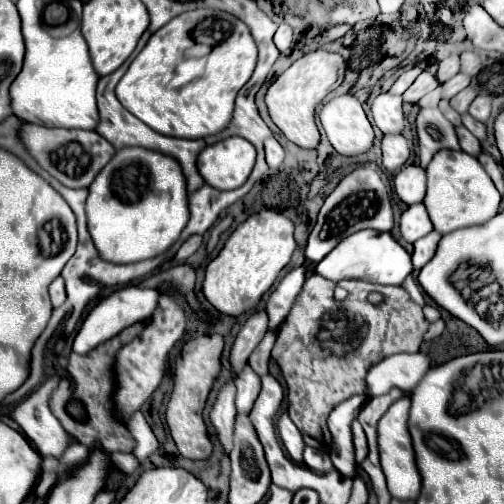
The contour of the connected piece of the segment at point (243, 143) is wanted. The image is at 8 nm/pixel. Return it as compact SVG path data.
M229 137L205 147L197 157L197 169L203 181L219 191L241 187L255 165L255 149L247 139Z

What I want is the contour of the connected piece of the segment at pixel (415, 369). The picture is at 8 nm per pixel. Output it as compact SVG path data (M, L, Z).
M399 353L383 359L367 373L367 397L385 395L391 387L409 393L427 373L429 363L431 359L425 353Z

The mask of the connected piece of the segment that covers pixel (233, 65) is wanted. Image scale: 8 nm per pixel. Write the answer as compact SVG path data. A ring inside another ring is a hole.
M193 9L171 19L167 25L163 25L159 31L151 35L143 51L133 59L127 73L119 81L117 95L119 101L151 129L171 137L203 139L207 135L215 135L223 131L229 125L237 91L253 75L255 63L257 63L257 45L251 37L249 27L241 19L217 9ZM195 43L219 43L219 45L211 47L211 53L203 57L185 59L185 49L193 47Z

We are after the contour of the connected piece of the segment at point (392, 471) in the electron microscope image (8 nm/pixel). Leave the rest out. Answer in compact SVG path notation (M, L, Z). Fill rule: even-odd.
M397 399L387 413L377 423L377 443L379 443L379 463L387 481L387 489L395 499L417 499L419 497L419 471L415 467L415 453L411 451L411 435L407 435L407 411L409 399Z

